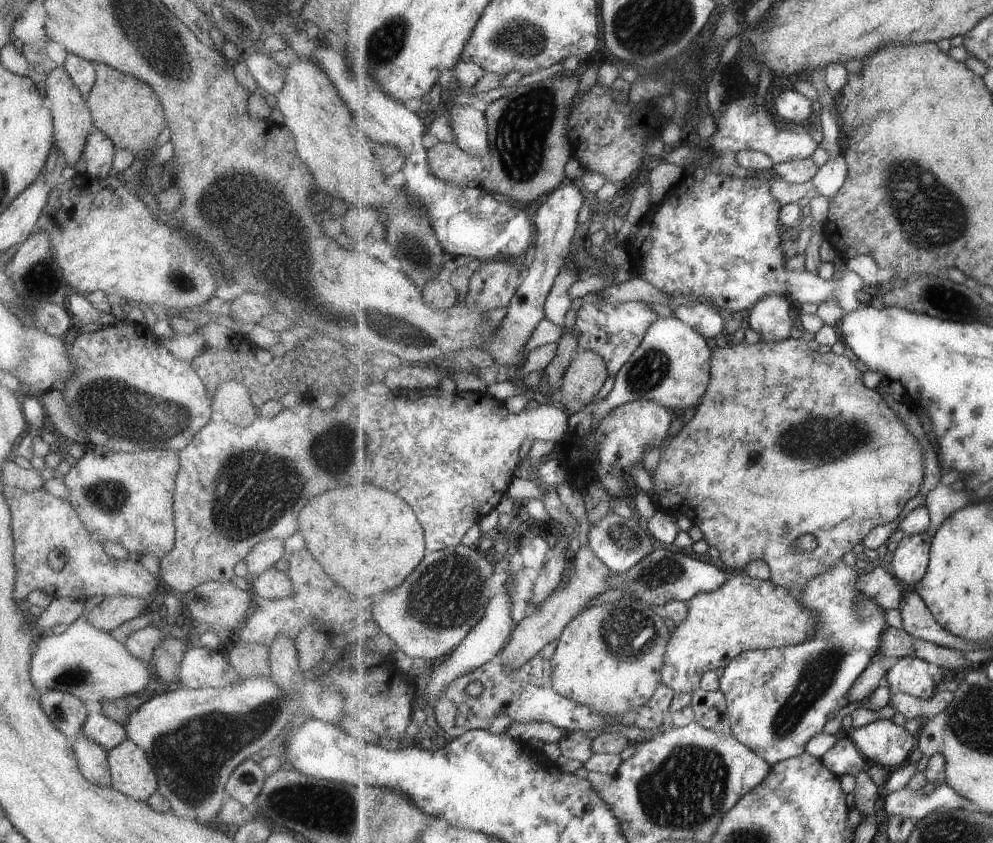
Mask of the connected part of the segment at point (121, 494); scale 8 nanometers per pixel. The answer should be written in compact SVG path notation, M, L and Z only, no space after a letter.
M99 446L85 447L81 458L67 474L61 476L69 490L66 500L75 510L81 524L95 542L119 542L129 554L151 554L161 558L174 544L173 491L178 471L176 452L170 450L140 450L139 452L109 452Z

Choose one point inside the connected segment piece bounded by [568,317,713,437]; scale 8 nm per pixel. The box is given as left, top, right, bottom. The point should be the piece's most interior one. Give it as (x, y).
(673, 365)

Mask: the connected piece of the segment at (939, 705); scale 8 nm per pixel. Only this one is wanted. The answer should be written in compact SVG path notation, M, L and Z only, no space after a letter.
M948 690L935 693L927 700L899 692L899 694L890 695L889 703L907 720L919 720L924 726L943 712L953 700L955 700L955 693Z

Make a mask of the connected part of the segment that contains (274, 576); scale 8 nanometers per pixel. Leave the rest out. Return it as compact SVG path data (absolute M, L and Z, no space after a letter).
M271 567L254 577L252 582L254 597L261 597L267 600L277 600L289 598L295 594L291 580L287 578L287 573L277 571Z

